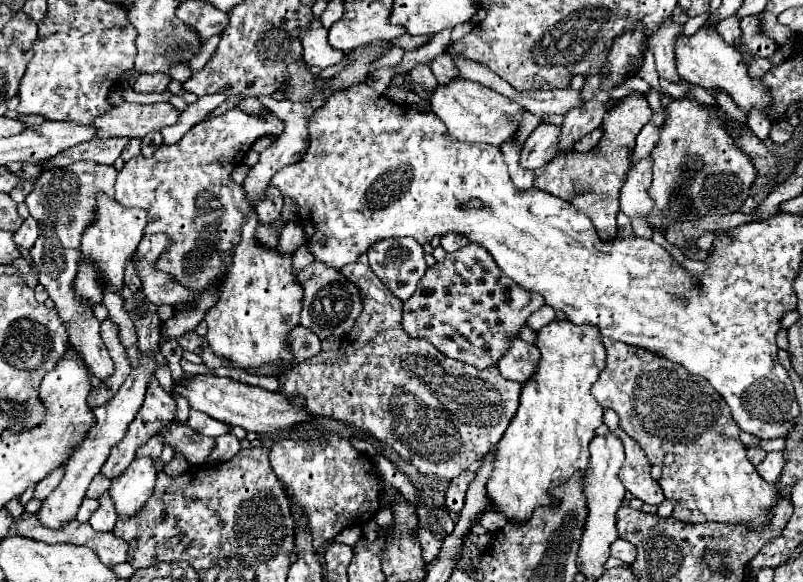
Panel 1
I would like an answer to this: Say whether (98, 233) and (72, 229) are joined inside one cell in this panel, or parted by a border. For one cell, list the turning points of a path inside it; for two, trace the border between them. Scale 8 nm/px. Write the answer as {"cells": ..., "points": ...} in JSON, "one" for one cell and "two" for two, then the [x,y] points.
{"cells":"two","points":[[78,270],[81,259],[80,247],[84,231],[89,226],[92,226],[92,223],[96,222],[98,212],[96,209],[97,198],[104,194]]}

